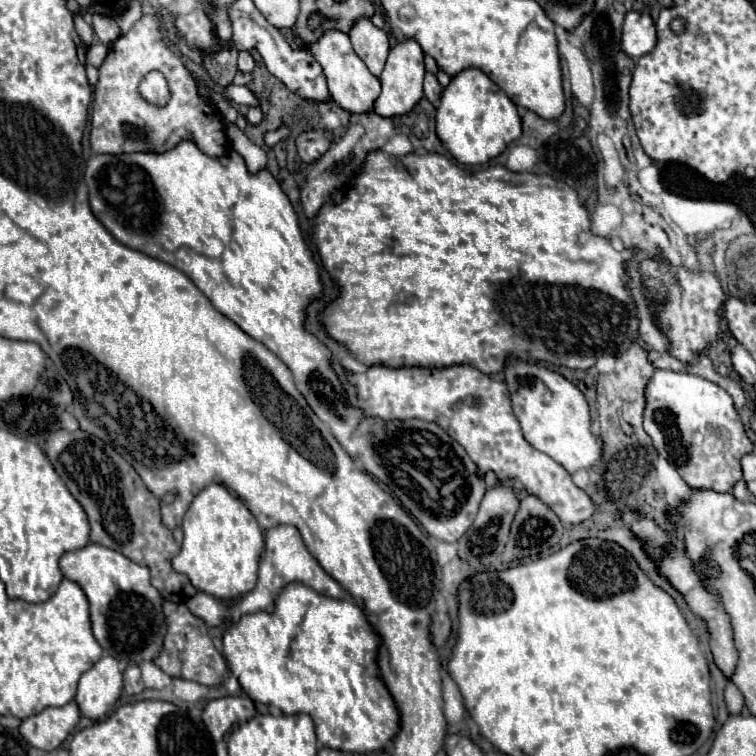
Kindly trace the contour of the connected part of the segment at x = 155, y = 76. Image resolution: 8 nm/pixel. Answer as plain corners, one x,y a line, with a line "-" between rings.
149,72
145,80
139,84
139,92
145,100
163,106
169,100
169,88
161,72

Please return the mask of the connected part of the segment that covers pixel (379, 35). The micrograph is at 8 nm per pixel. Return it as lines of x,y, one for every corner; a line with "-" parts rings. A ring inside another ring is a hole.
369,18
357,20
349,32
355,54
365,62
373,76
381,76
381,68
385,68
385,56
389,56
389,38
387,34
373,26

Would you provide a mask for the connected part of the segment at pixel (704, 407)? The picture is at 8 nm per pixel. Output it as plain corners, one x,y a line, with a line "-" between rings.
655,370
651,380
645,386
645,410
643,410
643,426
653,446
661,458
671,462
679,476
691,488
709,488
715,492
731,492
733,484
741,480
741,456
753,452
753,442
747,438
745,428
735,412
733,398
719,388
717,384
699,378
691,372
673,372
673,370

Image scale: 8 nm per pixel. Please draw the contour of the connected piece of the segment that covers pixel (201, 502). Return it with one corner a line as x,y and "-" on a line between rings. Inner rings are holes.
209,484
203,488
187,508
181,528
183,544
181,552
173,558
173,568
187,574
197,590
215,598
233,598
255,586
263,532
249,508
231,496
225,486

